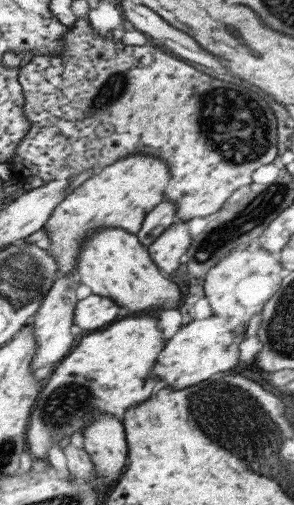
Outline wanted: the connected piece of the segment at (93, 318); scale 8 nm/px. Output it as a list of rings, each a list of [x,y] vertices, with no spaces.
[[[90,294],[80,299],[73,310],[73,324],[82,330],[96,330],[113,323],[121,308],[111,298]]]

